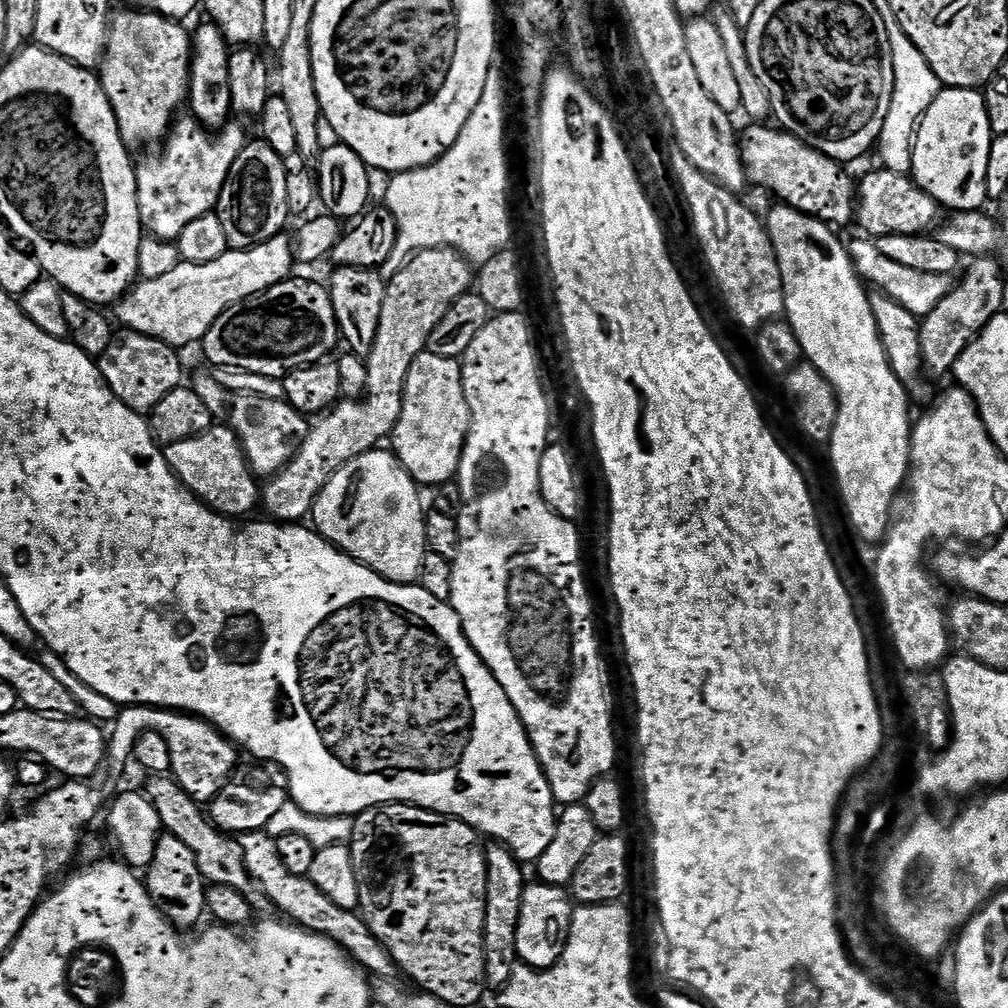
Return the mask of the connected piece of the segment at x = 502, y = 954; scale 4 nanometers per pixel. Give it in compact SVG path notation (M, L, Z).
M496 842L487 849L488 881L486 882L486 918L484 919L484 982L489 989L499 990L510 982L510 974L514 974L514 966L518 963L516 951L518 950L518 914L522 910L522 894L526 877L521 861L516 859L510 849Z

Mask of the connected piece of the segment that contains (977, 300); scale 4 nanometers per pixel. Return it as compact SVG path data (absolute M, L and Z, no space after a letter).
M982 256L973 259L969 264L972 265L965 270L964 277L958 280L958 283L950 290L950 294L946 294L946 298L942 298L942 302L938 302L938 306L934 306L934 310L930 310L928 316L923 317L920 325L922 358L924 359L925 369L927 369L931 375L932 372L936 376L944 376L947 372L949 375L949 373L955 369L962 350L966 350L966 346L970 346L970 342L977 334L1005 307L1004 272L1000 269L1000 264L996 261L996 258L992 256Z

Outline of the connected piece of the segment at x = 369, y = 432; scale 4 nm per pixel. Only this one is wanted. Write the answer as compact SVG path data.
M427 248L421 252L416 252L412 255L408 261L402 266L402 270L398 270L391 276L387 281L385 290L384 290L384 301L382 302L382 318L378 318L378 334L374 338L374 346L370 350L370 354L366 358L366 363L368 365L368 377L366 378L366 390L364 395L359 400L346 400L341 399L339 402L332 405L327 412L323 413L319 417L320 420L317 424L313 423L309 427L308 433L304 435L304 440L300 444L300 447L297 448L296 452L292 455L292 461L287 464L283 470L276 473L275 476L271 477L263 485L262 488L262 508L265 508L267 515L271 517L273 521L276 522L300 522L311 513L312 507L316 504L316 499L318 494L326 486L326 482L330 482L330 478L334 478L334 474L338 474L338 470L342 470L342 466L346 466L346 462L350 462L354 458L358 458L362 454L373 451L377 446L383 445L380 444L391 437L392 431L396 428L396 423L398 418L402 414L402 402L404 401L404 387L406 386L406 378L410 374L410 366L414 366L414 358L418 358L418 354L425 352L428 346L428 339L430 334L434 330L434 326L438 326L438 322L442 322L442 317L445 316L446 310L450 310L450 306L458 298L462 298L468 293L468 291L473 287L474 284L474 268L473 265L469 264L455 248Z

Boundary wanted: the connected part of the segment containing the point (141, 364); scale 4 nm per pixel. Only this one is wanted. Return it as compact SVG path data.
M120 330L113 335L105 352L98 357L98 367L102 378L108 383L108 389L123 404L130 406L130 410L135 412L148 414L151 413L154 406L158 406L158 402L162 402L162 398L166 398L166 394L170 394L170 390L181 387L183 380L180 379L184 376L184 368L180 365L180 356L181 353L177 349L158 338L141 332Z

